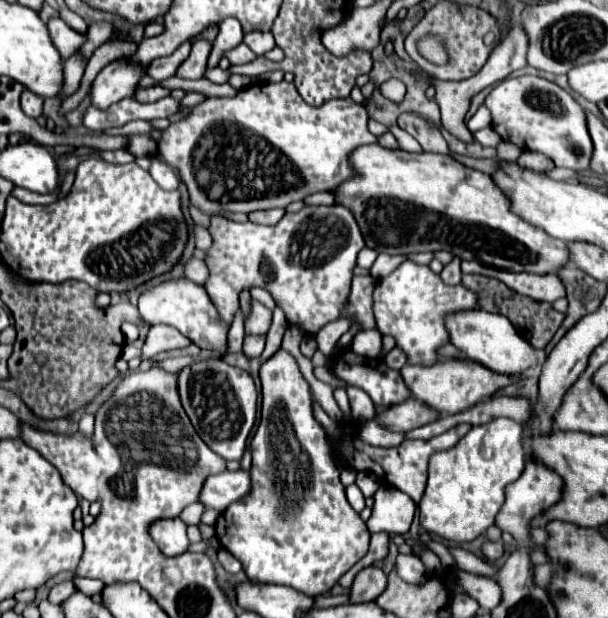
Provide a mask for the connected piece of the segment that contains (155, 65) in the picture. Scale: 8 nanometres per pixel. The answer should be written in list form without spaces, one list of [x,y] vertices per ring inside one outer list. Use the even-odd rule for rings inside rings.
[[[190,41],[182,43],[174,55],[168,55],[168,57],[160,57],[160,59],[154,59],[150,61],[148,69],[146,69],[146,75],[152,77],[156,83],[168,79],[168,77],[174,77],[176,69],[180,67],[180,63],[190,55]]]

